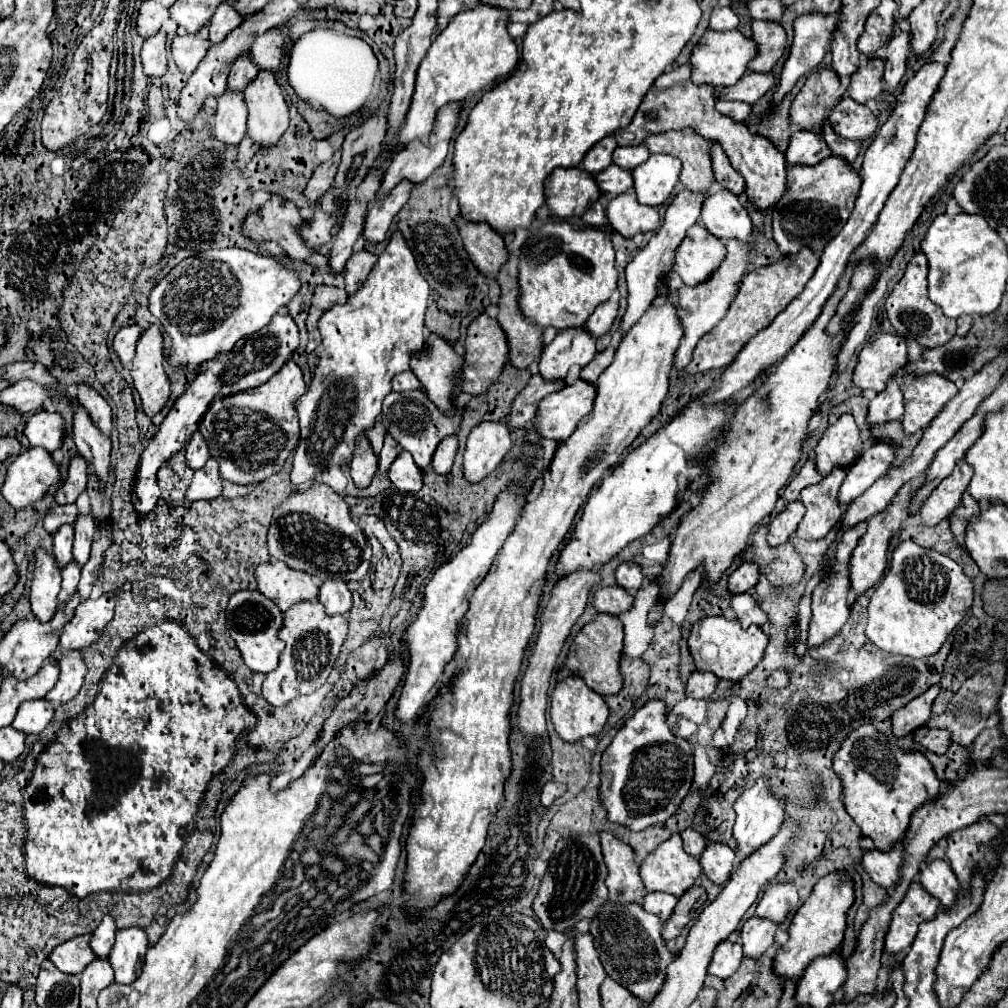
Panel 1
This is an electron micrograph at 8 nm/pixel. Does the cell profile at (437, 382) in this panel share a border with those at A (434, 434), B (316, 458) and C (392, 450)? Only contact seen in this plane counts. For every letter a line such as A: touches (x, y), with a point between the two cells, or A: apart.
A: touches (430, 399)
B: touches (408, 362)
C: apart

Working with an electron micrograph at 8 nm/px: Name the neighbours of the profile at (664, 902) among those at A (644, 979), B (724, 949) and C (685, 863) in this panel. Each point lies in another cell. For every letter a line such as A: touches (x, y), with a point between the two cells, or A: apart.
A: touches (651, 913)
B: apart
C: touches (663, 891)

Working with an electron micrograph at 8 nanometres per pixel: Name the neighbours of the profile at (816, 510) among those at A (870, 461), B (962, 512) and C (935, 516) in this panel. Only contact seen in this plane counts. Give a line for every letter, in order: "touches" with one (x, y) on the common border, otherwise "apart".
A: touches (838, 490)
B: apart
C: apart

